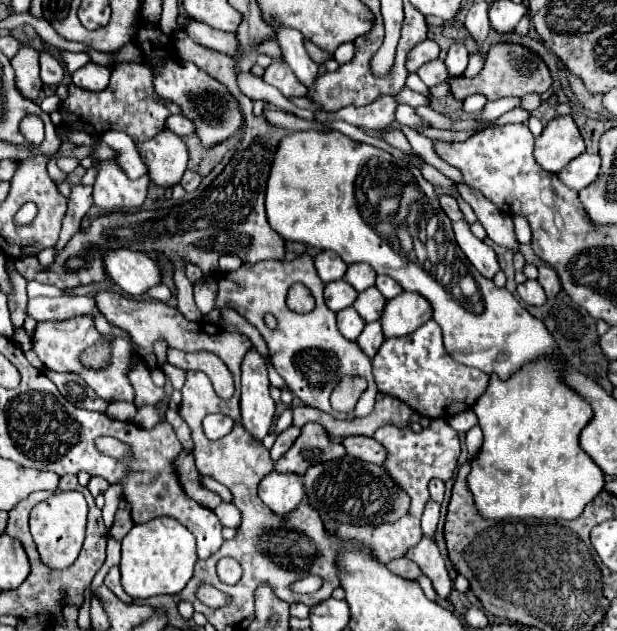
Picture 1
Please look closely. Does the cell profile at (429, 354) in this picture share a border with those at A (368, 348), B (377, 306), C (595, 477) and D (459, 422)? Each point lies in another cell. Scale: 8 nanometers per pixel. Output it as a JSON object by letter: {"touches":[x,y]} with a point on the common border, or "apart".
{"A":{"touches":[378,349]},"B":"apart","C":{"touches":[482,393]},"D":{"touches":[458,411]}}

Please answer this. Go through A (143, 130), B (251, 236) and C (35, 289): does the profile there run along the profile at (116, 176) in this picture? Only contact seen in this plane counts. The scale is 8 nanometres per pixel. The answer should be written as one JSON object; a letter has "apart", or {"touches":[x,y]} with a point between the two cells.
{"A":"apart","B":{"touches":[121,210]},"C":"apart"}

